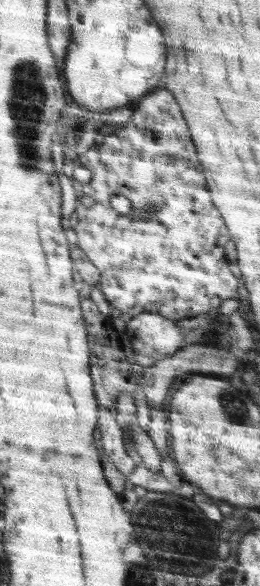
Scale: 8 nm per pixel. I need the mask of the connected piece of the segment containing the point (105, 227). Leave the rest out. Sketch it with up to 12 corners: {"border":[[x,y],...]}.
{"border":[[161,87],[79,156],[78,247],[112,308],[239,296],[229,229]]}

